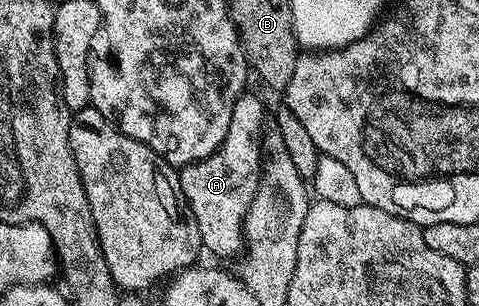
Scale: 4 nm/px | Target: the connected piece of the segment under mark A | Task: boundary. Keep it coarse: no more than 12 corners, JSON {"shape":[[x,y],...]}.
{"shape":[[251,92],[212,156],[183,166],[207,251],[244,250],[262,183],[266,112]]}

